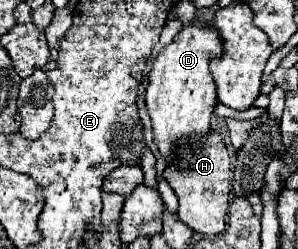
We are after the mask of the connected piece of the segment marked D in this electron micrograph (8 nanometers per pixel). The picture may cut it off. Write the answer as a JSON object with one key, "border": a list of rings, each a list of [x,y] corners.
{"border":[[[190,22],[184,24],[182,30],[174,36],[174,40],[154,58],[152,70],[148,74],[148,88],[146,88],[146,108],[152,118],[152,128],[154,128],[154,140],[164,154],[166,162],[174,154],[174,146],[182,136],[204,136],[210,132],[210,118],[214,112],[214,106],[218,104],[216,98],[216,84],[210,74],[210,60],[218,58],[222,54],[222,36],[218,30],[210,24],[200,24],[200,22]]]}

